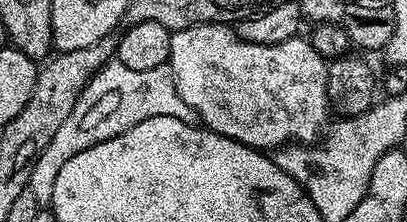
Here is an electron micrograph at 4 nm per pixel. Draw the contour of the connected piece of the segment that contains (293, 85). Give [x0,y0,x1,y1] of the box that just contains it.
[167,21,330,149]

